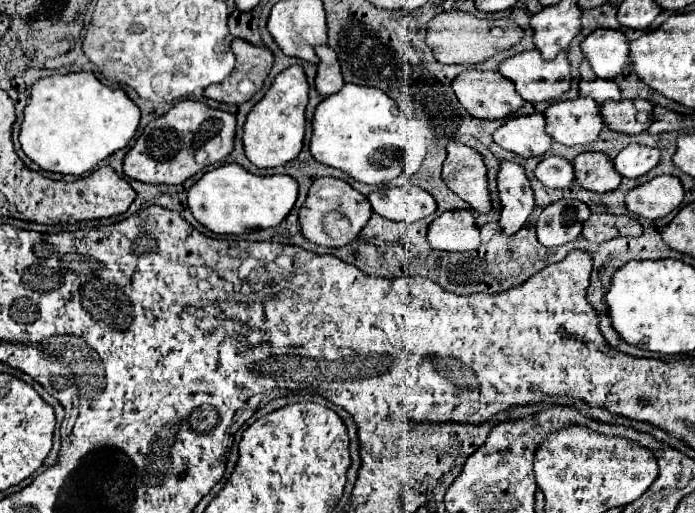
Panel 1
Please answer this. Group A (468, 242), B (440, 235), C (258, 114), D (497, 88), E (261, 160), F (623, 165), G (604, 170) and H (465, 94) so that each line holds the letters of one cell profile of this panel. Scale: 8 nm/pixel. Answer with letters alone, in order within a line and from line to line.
A B
C E
D H
F
G

